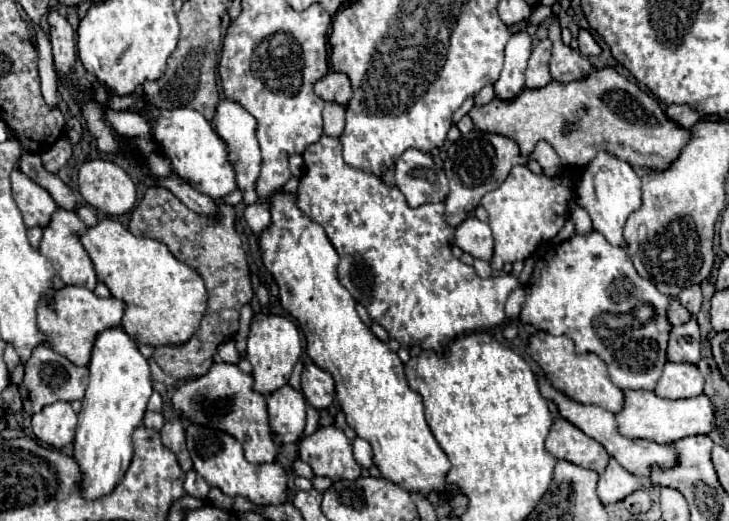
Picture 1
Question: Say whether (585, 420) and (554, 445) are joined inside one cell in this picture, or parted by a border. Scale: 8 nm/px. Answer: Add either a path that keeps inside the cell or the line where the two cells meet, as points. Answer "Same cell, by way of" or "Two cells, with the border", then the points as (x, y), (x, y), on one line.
Two cells, with the border (559, 417), (568, 419), (569, 423), (581, 429), (585, 435), (596, 439), (605, 447), (610, 457)

